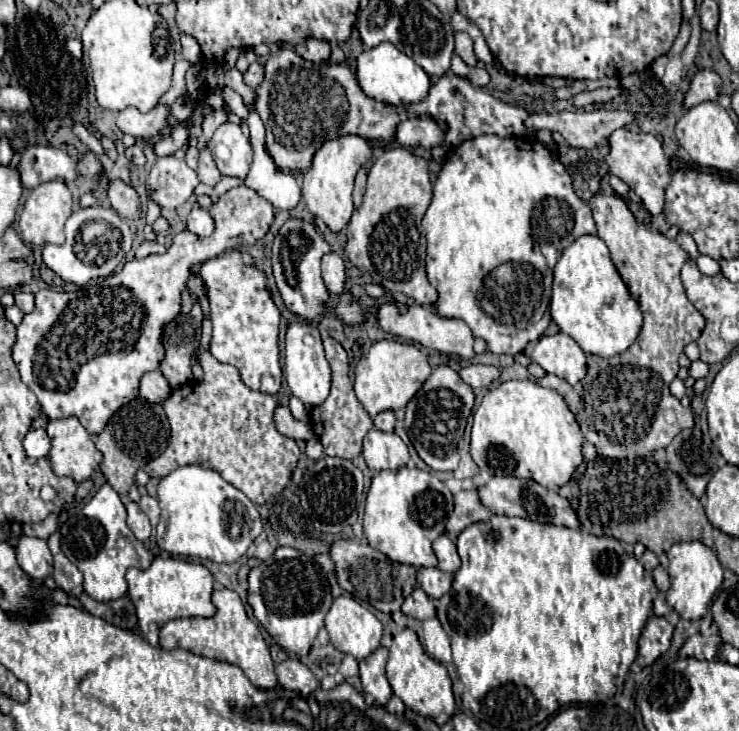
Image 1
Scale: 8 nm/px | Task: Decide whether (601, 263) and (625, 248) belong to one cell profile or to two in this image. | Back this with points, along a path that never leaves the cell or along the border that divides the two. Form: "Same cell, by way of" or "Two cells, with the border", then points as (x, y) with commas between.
Two cells, with the border (639, 334), (644, 322), (639, 300), (631, 294), (627, 283), (623, 280), (617, 267), (611, 260), (607, 245), (596, 233)

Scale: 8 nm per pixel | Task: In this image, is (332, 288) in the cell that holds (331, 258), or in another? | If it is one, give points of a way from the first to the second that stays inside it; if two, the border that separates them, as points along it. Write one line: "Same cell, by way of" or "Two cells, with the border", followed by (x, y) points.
Same cell, by way of (332, 273)

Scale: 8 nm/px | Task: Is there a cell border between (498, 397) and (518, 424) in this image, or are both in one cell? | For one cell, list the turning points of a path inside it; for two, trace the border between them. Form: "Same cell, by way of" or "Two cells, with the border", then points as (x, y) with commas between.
Same cell, by way of (515, 405)

